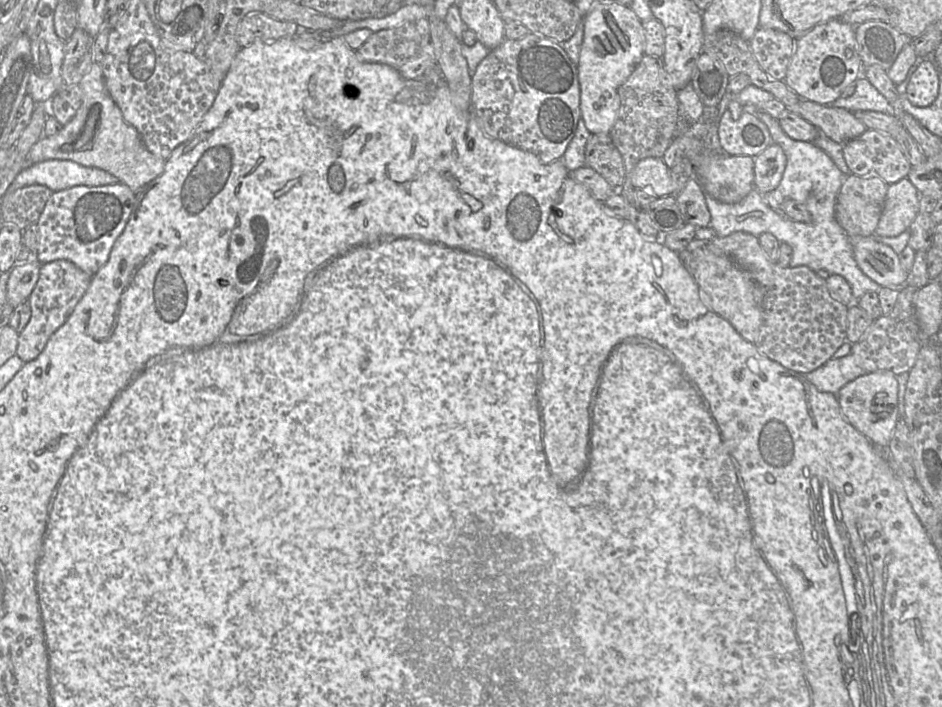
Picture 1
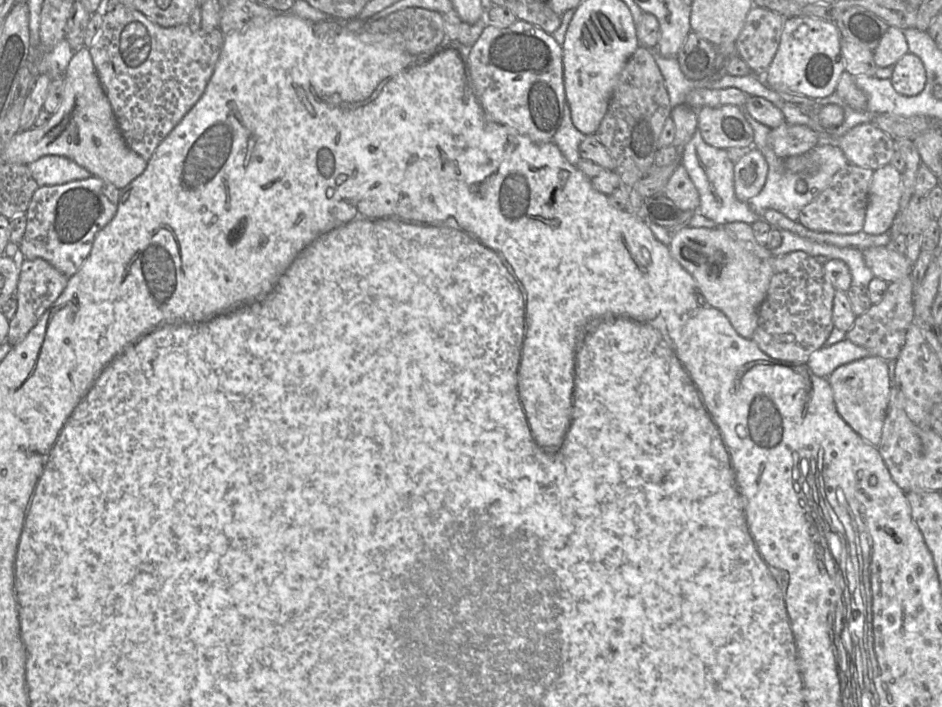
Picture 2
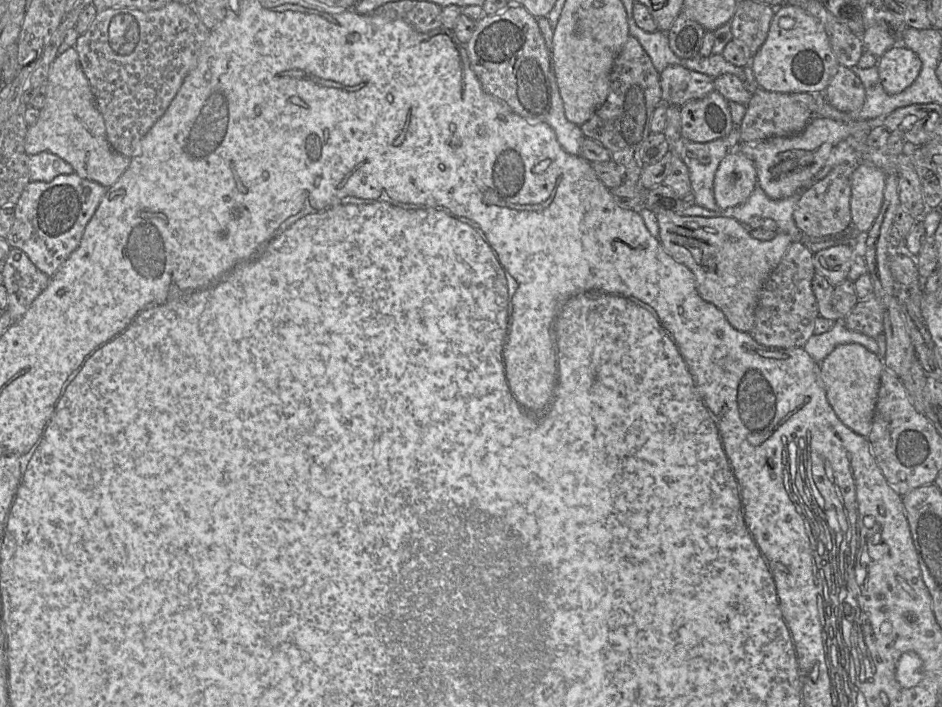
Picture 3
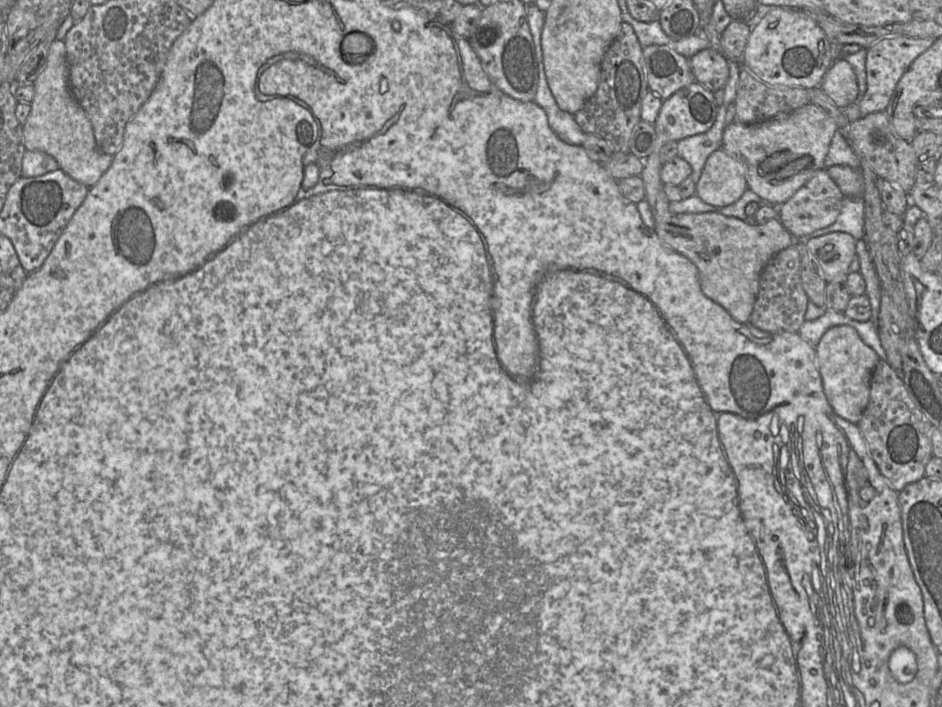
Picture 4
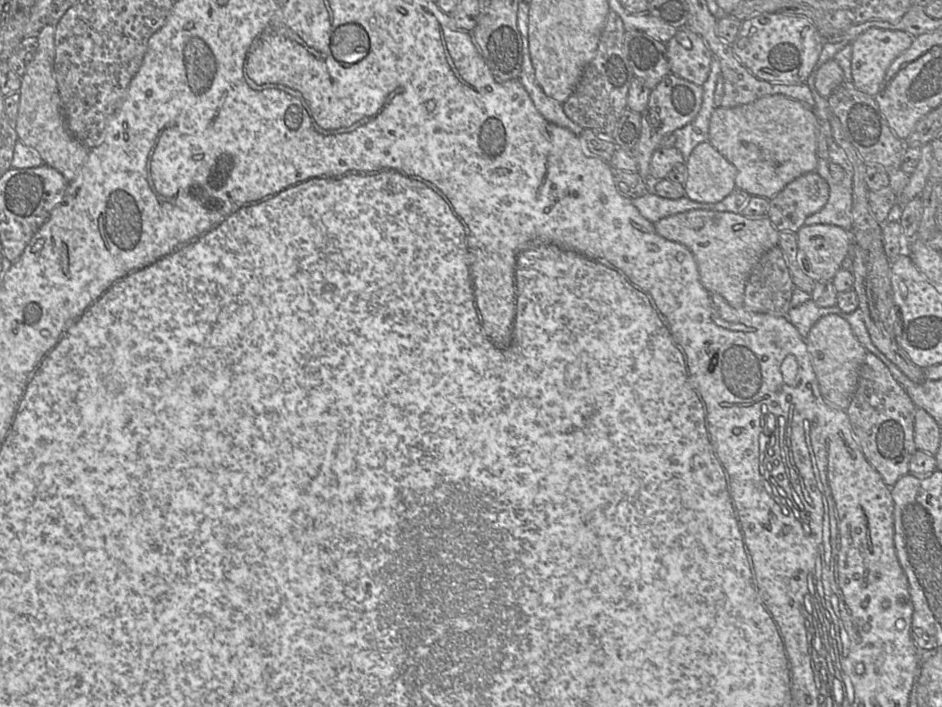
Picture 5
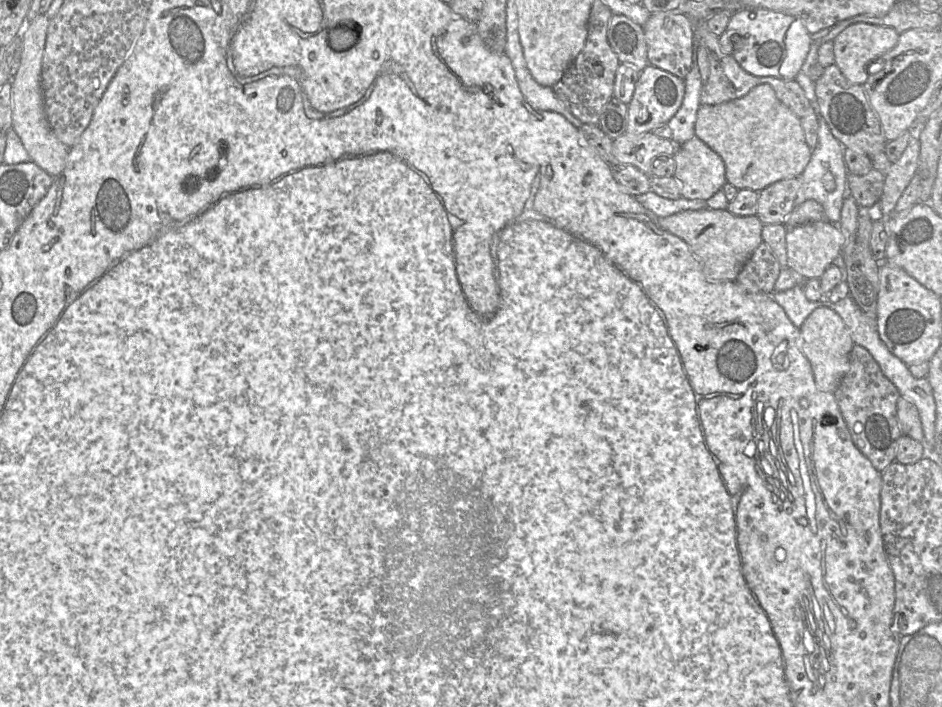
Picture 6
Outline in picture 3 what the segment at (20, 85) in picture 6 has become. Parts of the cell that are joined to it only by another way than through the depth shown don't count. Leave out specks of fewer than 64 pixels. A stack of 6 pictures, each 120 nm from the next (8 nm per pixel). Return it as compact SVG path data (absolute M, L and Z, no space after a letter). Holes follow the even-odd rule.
M70 47L58 54L50 66L44 89L45 104L40 109L37 122L28 127L25 136L28 156L51 152L69 163L77 175L106 188L114 185L128 169L131 158L114 151L110 146L104 118L97 108L75 48Z

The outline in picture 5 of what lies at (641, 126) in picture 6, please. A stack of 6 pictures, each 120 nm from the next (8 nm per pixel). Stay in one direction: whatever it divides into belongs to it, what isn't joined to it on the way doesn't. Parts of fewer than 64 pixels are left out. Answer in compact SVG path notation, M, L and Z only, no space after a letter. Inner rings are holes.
M673 73L666 75L655 88L651 89L648 105L641 113L641 135L634 149L637 172L648 184L648 191L653 191L653 181L650 177L651 158L654 151L661 146L662 137L692 122L701 109L702 101L703 89L701 86Z

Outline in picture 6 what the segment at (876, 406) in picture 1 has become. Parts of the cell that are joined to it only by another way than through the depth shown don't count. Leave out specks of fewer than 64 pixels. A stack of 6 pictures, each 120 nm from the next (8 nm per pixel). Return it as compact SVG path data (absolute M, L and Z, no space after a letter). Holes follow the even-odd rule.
M821 306L812 311L799 328L801 349L811 364L817 387L834 395L848 367L855 343L841 316L831 308Z

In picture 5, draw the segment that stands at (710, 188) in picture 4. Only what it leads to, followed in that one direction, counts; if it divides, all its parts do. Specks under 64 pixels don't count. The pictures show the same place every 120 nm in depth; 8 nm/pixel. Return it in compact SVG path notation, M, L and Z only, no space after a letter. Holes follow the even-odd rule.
M710 142L698 144L685 162L688 176L684 184L685 196L696 202L717 203L736 188L736 168Z

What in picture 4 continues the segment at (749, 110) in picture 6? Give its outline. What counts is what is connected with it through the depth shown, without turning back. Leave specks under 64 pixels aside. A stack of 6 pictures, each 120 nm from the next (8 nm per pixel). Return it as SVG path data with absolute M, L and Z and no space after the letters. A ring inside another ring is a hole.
M809 103L757 124L738 122L728 124L723 132L721 149L745 164L748 189L755 192L765 202L779 206L789 200L817 171L824 169L824 161L831 140L837 131L838 127L834 120L820 107Z

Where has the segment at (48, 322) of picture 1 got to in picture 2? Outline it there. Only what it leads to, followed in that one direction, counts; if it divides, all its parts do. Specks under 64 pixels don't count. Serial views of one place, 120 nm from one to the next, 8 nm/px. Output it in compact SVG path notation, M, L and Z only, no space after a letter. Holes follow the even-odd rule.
M22 259L15 291L17 310L9 321L8 342L14 346L21 342L37 324L46 310L52 306L65 290L68 277L43 259Z

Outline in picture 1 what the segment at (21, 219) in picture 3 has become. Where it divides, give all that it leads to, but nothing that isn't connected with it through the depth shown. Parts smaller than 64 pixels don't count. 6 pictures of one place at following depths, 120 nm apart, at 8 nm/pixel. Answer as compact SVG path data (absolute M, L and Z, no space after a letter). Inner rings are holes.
M79 185L55 191L47 201L38 222L38 247L34 258L42 264L68 260L94 275L109 260L112 249L124 231L136 200L127 185Z

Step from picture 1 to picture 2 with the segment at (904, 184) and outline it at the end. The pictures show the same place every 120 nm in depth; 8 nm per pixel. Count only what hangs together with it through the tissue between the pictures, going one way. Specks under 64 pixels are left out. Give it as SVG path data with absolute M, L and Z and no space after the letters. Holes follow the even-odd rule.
M890 164L874 170L863 232L880 235L890 230L900 209L901 178Z

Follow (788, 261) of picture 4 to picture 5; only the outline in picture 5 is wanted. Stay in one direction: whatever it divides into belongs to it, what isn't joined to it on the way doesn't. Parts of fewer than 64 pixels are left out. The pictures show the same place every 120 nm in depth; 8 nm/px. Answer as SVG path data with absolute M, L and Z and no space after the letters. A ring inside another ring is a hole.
M773 247L751 271L745 286L744 306L753 312L787 317L795 287L782 250Z

